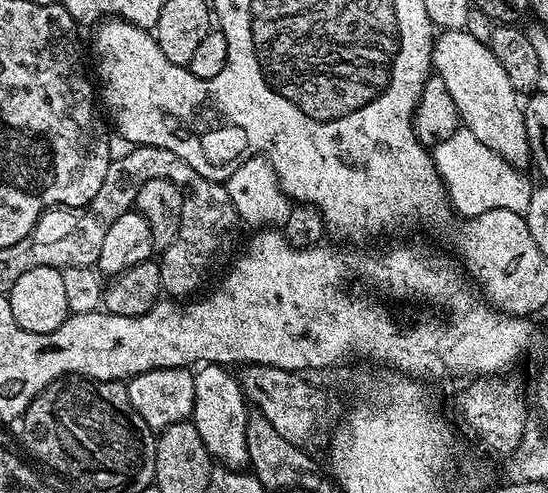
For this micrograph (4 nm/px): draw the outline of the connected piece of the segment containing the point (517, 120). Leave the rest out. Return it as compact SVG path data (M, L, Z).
M466 30L446 31L435 36L432 44L432 65L442 77L458 113L463 130L474 133L486 149L494 149L507 163L521 169L529 166L532 154L526 137L526 121L521 96L510 85L506 69L498 65L498 57L487 43L478 41Z

